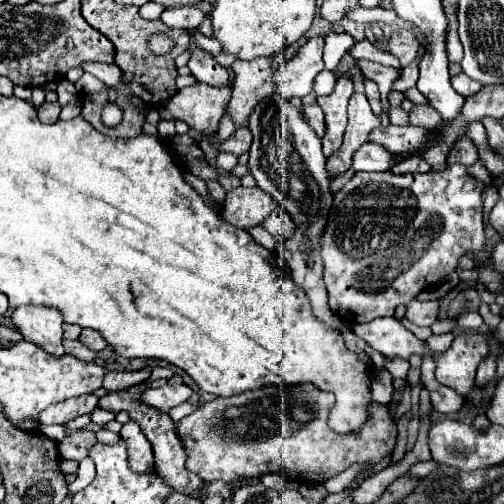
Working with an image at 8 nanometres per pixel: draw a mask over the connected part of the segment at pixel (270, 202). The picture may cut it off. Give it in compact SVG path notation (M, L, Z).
M236 187L226 193L222 219L240 229L250 229L260 225L274 209L276 201L260 187Z

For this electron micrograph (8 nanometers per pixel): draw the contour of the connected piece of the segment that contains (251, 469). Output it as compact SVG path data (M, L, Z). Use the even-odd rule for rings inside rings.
M310 383L292 387L262 387L234 397L216 397L202 403L194 413L176 423L176 433L186 449L186 467L204 481L234 481L240 477L260 477L266 473L286 473L294 481L324 483L346 471L354 463L378 463L396 443L396 423L390 421L384 405L372 403L370 417L356 435L338 435L328 429L328 413L334 405L334 395L310 387Z

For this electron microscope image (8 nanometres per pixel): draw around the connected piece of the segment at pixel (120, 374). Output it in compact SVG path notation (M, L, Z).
M144 367L140 371L108 371L104 375L102 387L106 391L122 391L122 389L130 389L134 385L142 385L148 381L152 369Z

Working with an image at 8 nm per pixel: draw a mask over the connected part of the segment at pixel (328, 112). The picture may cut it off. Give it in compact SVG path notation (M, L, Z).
M338 79L336 87L330 95L318 97L316 103L324 111L324 121L326 121L326 135L322 137L322 151L326 157L336 153L342 145L342 135L348 123L346 107L350 97L354 95L354 85L348 79Z

